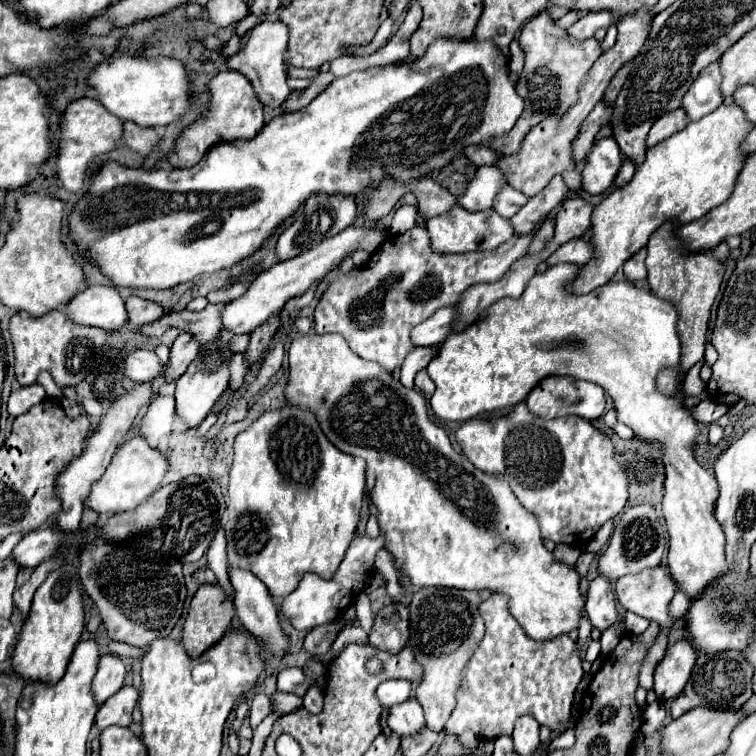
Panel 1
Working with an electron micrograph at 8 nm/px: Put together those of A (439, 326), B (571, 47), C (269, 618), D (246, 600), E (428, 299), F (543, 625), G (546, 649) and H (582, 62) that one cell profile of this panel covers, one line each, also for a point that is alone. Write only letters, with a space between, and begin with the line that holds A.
A
B H
C D
E
F
G

